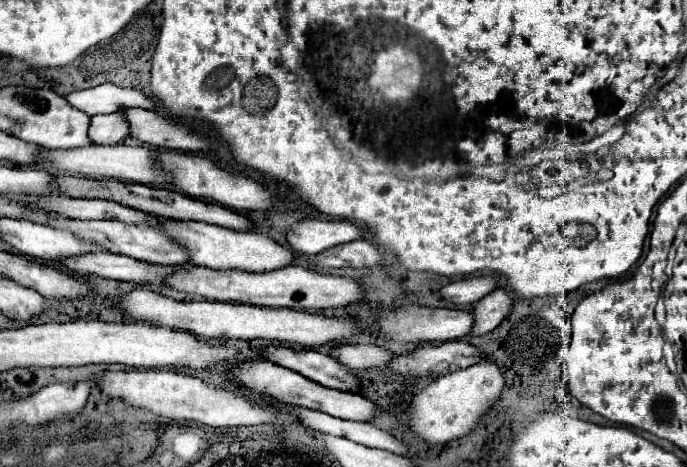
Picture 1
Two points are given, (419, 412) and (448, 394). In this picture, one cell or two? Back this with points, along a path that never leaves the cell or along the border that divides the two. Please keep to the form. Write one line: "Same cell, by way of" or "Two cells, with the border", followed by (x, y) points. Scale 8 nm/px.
Same cell, by way of (434, 402)

